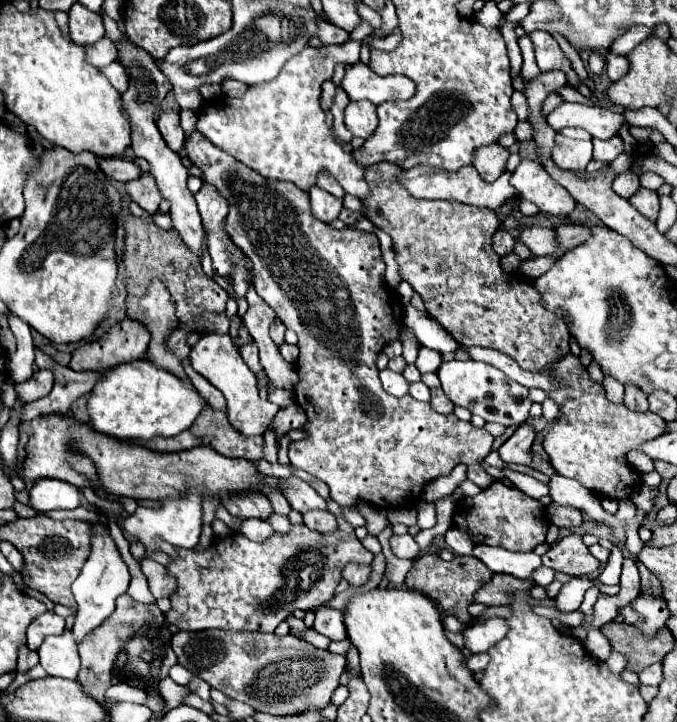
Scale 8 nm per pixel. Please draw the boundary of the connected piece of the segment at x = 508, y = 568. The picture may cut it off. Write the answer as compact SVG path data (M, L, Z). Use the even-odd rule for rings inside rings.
M475 544L473 556L485 562L493 572L511 574L515 578L529 578L531 572L541 566L541 558L535 552L509 552L499 546L487 546L487 544ZM517 574L529 574L529 576L517 576Z

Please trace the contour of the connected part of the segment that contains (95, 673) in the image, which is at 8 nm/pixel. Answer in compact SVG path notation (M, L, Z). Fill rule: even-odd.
M123 594L117 598L117 608L115 612L111 614L111 618L107 618L107 622L103 622L103 626L95 628L91 634L87 634L87 638L79 644L79 656L81 656L81 672L77 676L79 684L83 686L83 690L87 690L87 694L91 694L97 702L105 702L105 690L115 682L125 682L129 686L135 686L135 688L143 688L143 686L151 686L151 684L157 684L161 682L163 678L169 676L169 668L173 664L177 664L177 656L175 652L171 650L171 632L167 630L167 620L165 620L165 614L155 606L155 604L139 604L135 600L131 600L129 594ZM131 640L141 640L143 644L143 652L151 652L151 660L143 658L143 656L131 656L129 654L129 648L127 644Z

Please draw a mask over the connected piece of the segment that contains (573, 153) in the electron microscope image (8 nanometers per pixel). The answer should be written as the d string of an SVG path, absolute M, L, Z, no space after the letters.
M561 134L555 136L553 160L559 168L585 170L591 156L593 156L591 140L573 140L573 138L565 138Z

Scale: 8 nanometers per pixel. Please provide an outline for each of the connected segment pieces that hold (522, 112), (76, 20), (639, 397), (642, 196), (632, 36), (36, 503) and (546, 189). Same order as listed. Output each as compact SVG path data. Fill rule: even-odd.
M514 90L511 96L511 104L518 116L518 120L526 121L528 116L528 104L523 92Z
M75 2L69 10L69 30L73 42L79 46L95 44L99 38L105 36L101 14L87 10L79 2Z
M625 386L625 406L629 410L635 410L635 412L649 410L647 396L639 388L635 388L635 386Z
M639 188L631 198L629 204L635 206L645 218L649 218L651 222L657 220L657 212L659 212L659 196L653 190L647 188Z
M635 26L635 30L629 30L627 34L619 36L619 38L613 42L611 50L617 52L617 54L629 54L637 44L641 44L641 42L643 42L647 36L651 36L651 34L653 34L653 30L643 28L643 26Z
M41 478L29 490L29 506L37 512L49 512L59 508L77 508L81 504L81 494L75 486L63 480Z
M523 160L511 174L511 186L523 200L533 202L543 214L569 216L575 208L573 196L553 182L539 162Z

